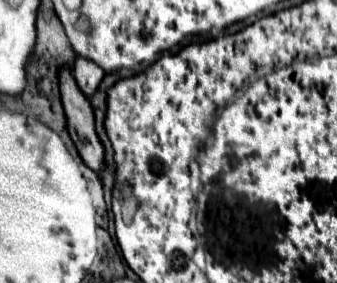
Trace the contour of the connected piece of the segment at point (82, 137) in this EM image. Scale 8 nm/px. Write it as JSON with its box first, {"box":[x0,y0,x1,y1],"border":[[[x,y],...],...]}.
{"box":[60,70,104,172],"border":[[[62,70],[60,90],[62,90],[62,106],[68,122],[68,132],[72,142],[78,148],[78,154],[82,160],[96,172],[104,166],[104,146],[98,140],[98,134],[94,130],[94,112],[84,96],[84,92],[78,88],[72,70]]]}

